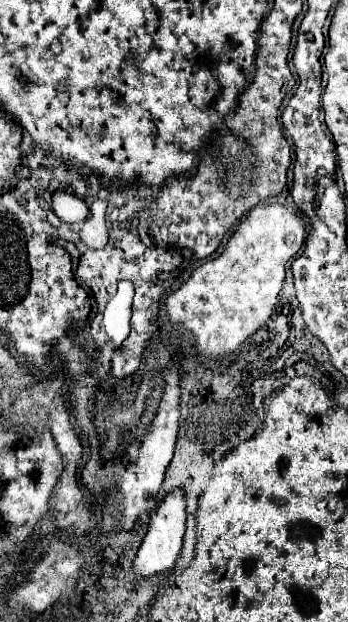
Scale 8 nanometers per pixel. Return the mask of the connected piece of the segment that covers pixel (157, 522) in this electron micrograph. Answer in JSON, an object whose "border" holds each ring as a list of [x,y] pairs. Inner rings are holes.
{"border":[[[174,488],[168,492],[158,506],[150,512],[150,524],[148,532],[144,536],[144,542],[138,550],[138,556],[134,560],[134,572],[138,580],[162,572],[170,572],[174,568],[174,562],[182,550],[182,536],[186,530],[186,492],[182,488]]]}

